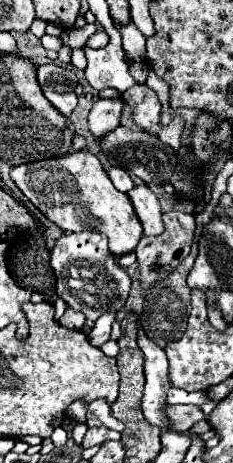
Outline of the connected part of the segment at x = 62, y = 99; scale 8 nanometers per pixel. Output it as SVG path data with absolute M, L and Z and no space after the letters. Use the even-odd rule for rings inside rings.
M48 63L48 65L40 65L38 67L38 81L40 81L40 87L46 95L46 99L62 113L62 115L70 115L78 103L76 99L76 85L78 85L78 79L76 79L76 73L62 67L62 65L56 65L56 63Z

